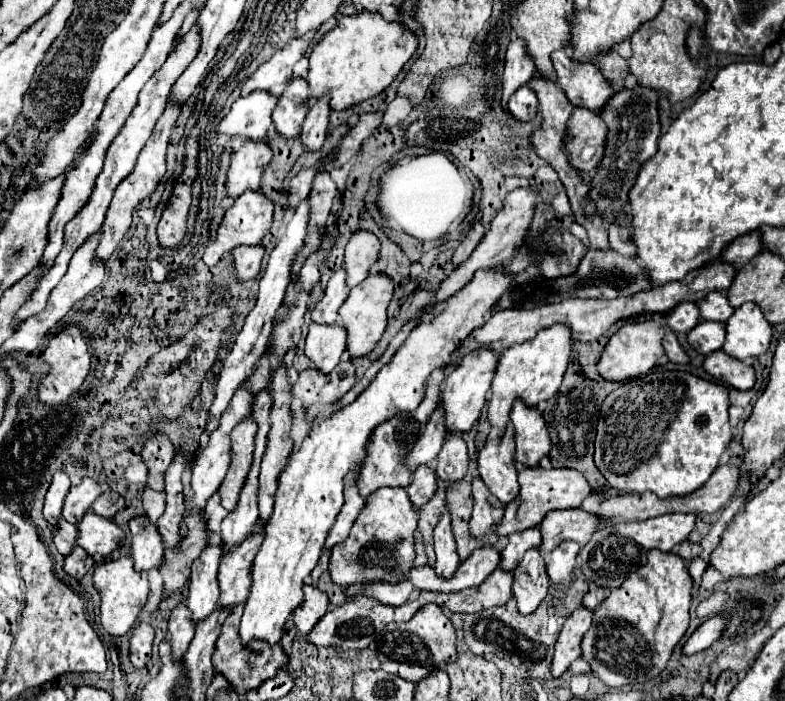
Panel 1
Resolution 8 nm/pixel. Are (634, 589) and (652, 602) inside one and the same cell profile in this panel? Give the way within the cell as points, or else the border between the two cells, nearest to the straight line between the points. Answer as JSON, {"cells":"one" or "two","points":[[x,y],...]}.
{"cells":"one","points":[[644,593]]}

